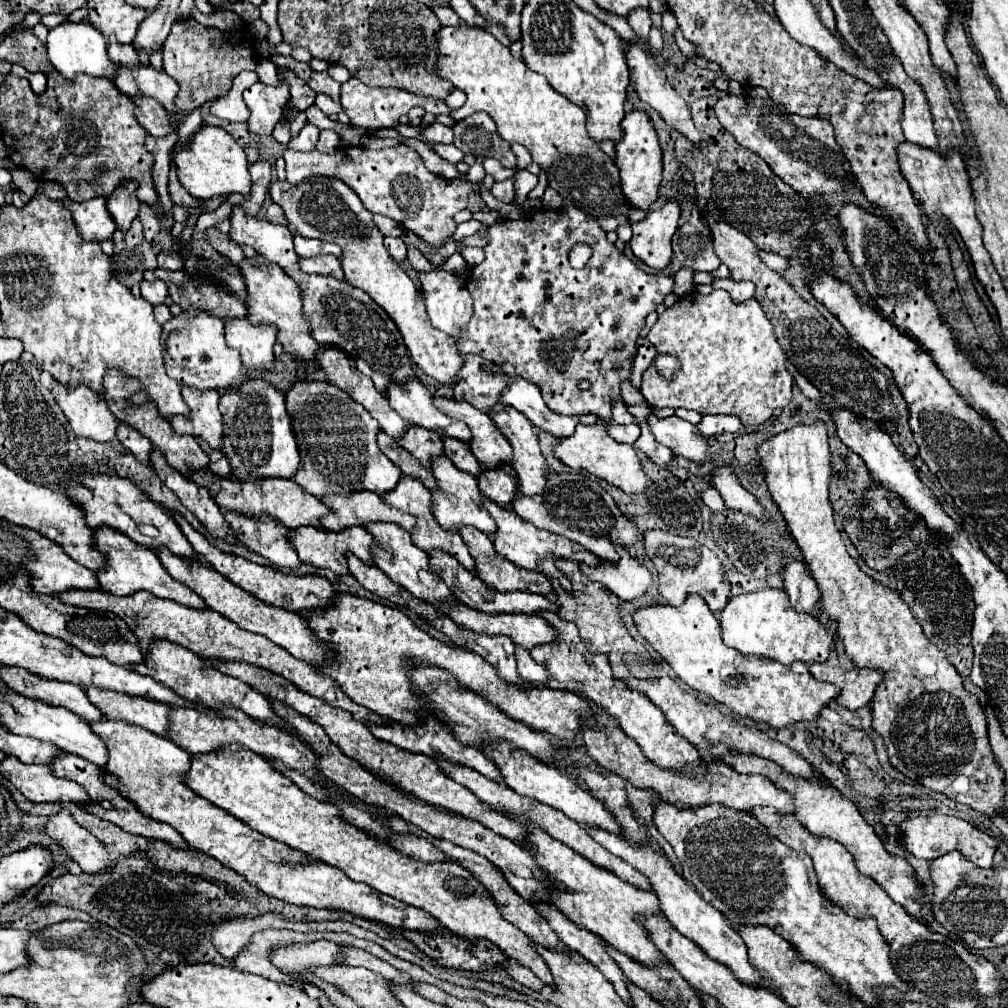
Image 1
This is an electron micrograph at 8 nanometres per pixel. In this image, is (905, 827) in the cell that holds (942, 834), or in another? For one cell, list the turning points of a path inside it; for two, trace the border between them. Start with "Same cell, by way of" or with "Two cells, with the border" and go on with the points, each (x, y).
Same cell, by way of (923, 838)

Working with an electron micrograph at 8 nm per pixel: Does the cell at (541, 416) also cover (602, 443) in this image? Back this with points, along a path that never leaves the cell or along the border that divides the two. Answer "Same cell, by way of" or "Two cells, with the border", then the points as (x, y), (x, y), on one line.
Two cells, with the border (561, 439), (574, 434), (574, 430), (577, 428), (577, 425), (592, 425), (600, 422)

